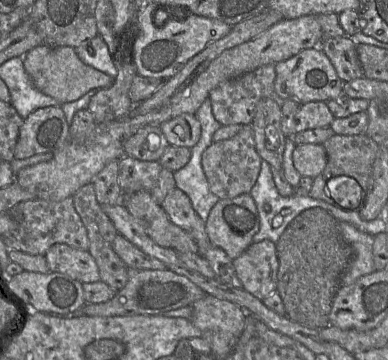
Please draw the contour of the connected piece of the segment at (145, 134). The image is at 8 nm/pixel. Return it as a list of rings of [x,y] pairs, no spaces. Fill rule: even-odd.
[[[145,126],[124,144],[124,155],[141,161],[159,161],[169,146],[158,126]]]

